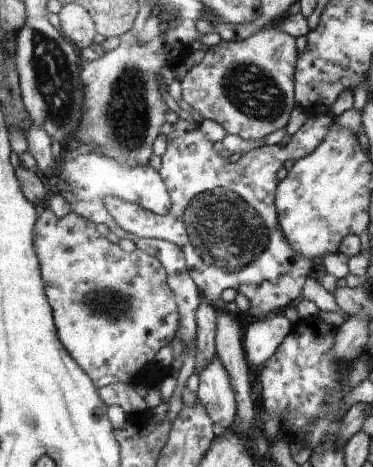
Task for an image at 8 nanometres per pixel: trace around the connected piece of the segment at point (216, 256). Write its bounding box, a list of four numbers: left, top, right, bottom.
[103,114,334,319]

